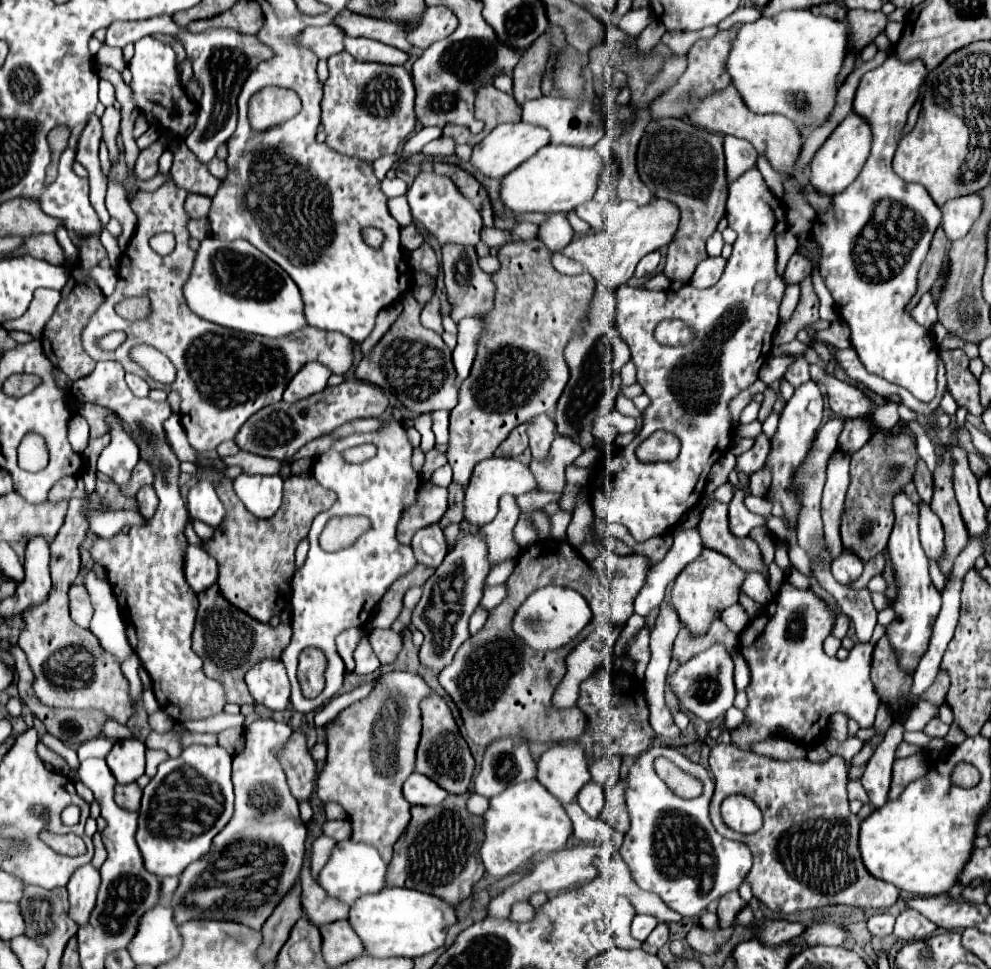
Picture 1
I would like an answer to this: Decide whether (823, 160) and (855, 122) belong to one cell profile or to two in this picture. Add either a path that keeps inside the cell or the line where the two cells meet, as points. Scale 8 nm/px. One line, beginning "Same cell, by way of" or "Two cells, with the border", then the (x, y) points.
Same cell, by way of (837, 139)

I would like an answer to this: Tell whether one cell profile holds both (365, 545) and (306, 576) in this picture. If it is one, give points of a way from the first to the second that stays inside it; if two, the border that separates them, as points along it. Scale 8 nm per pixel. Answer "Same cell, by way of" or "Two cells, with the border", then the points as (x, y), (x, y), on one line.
Same cell, by way of (337, 572)

